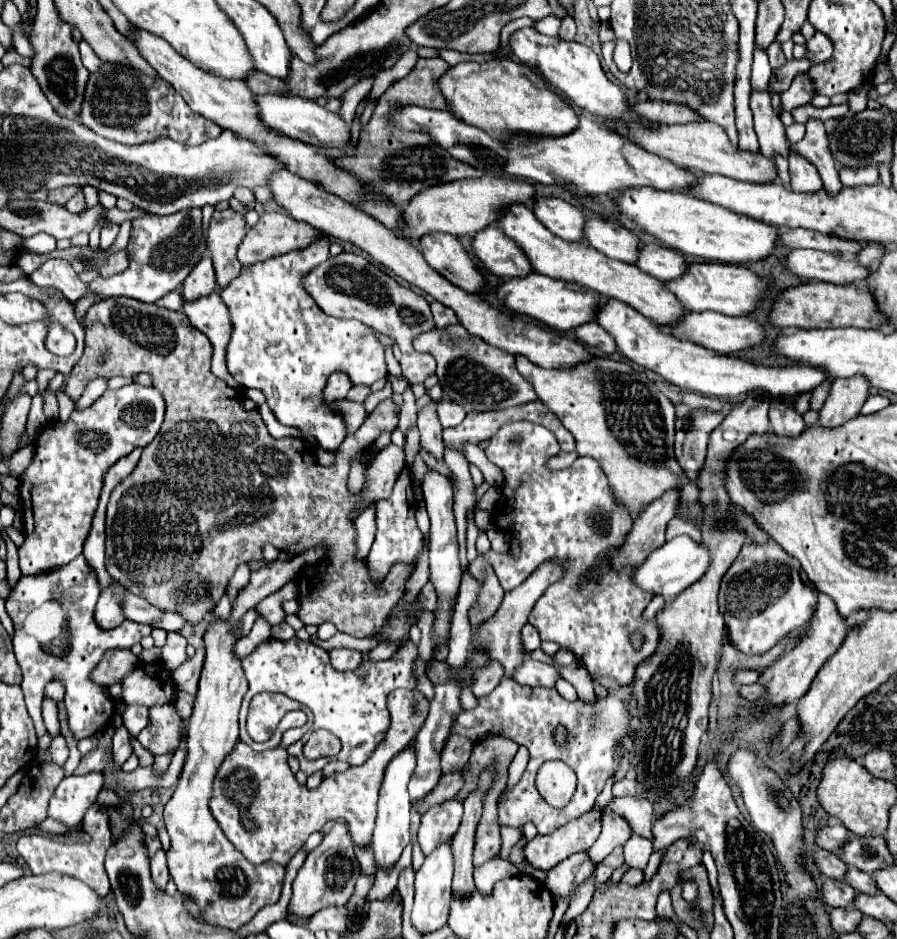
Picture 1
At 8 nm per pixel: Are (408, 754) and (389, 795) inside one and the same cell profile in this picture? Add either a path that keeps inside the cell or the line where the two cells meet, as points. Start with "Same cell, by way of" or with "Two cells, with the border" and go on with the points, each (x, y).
Same cell, by way of (399, 775)

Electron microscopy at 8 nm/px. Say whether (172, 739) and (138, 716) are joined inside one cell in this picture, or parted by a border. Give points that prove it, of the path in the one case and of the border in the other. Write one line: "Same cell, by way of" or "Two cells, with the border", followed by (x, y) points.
Two cells, with the border (136, 737), (148, 725), (149, 707)

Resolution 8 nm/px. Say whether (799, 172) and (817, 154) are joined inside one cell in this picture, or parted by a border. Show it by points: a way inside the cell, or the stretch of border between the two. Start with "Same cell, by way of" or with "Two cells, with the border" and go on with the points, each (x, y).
Two cells, with the border (791, 151), (799, 154), (818, 169), (818, 174), (823, 182), (823, 189)

